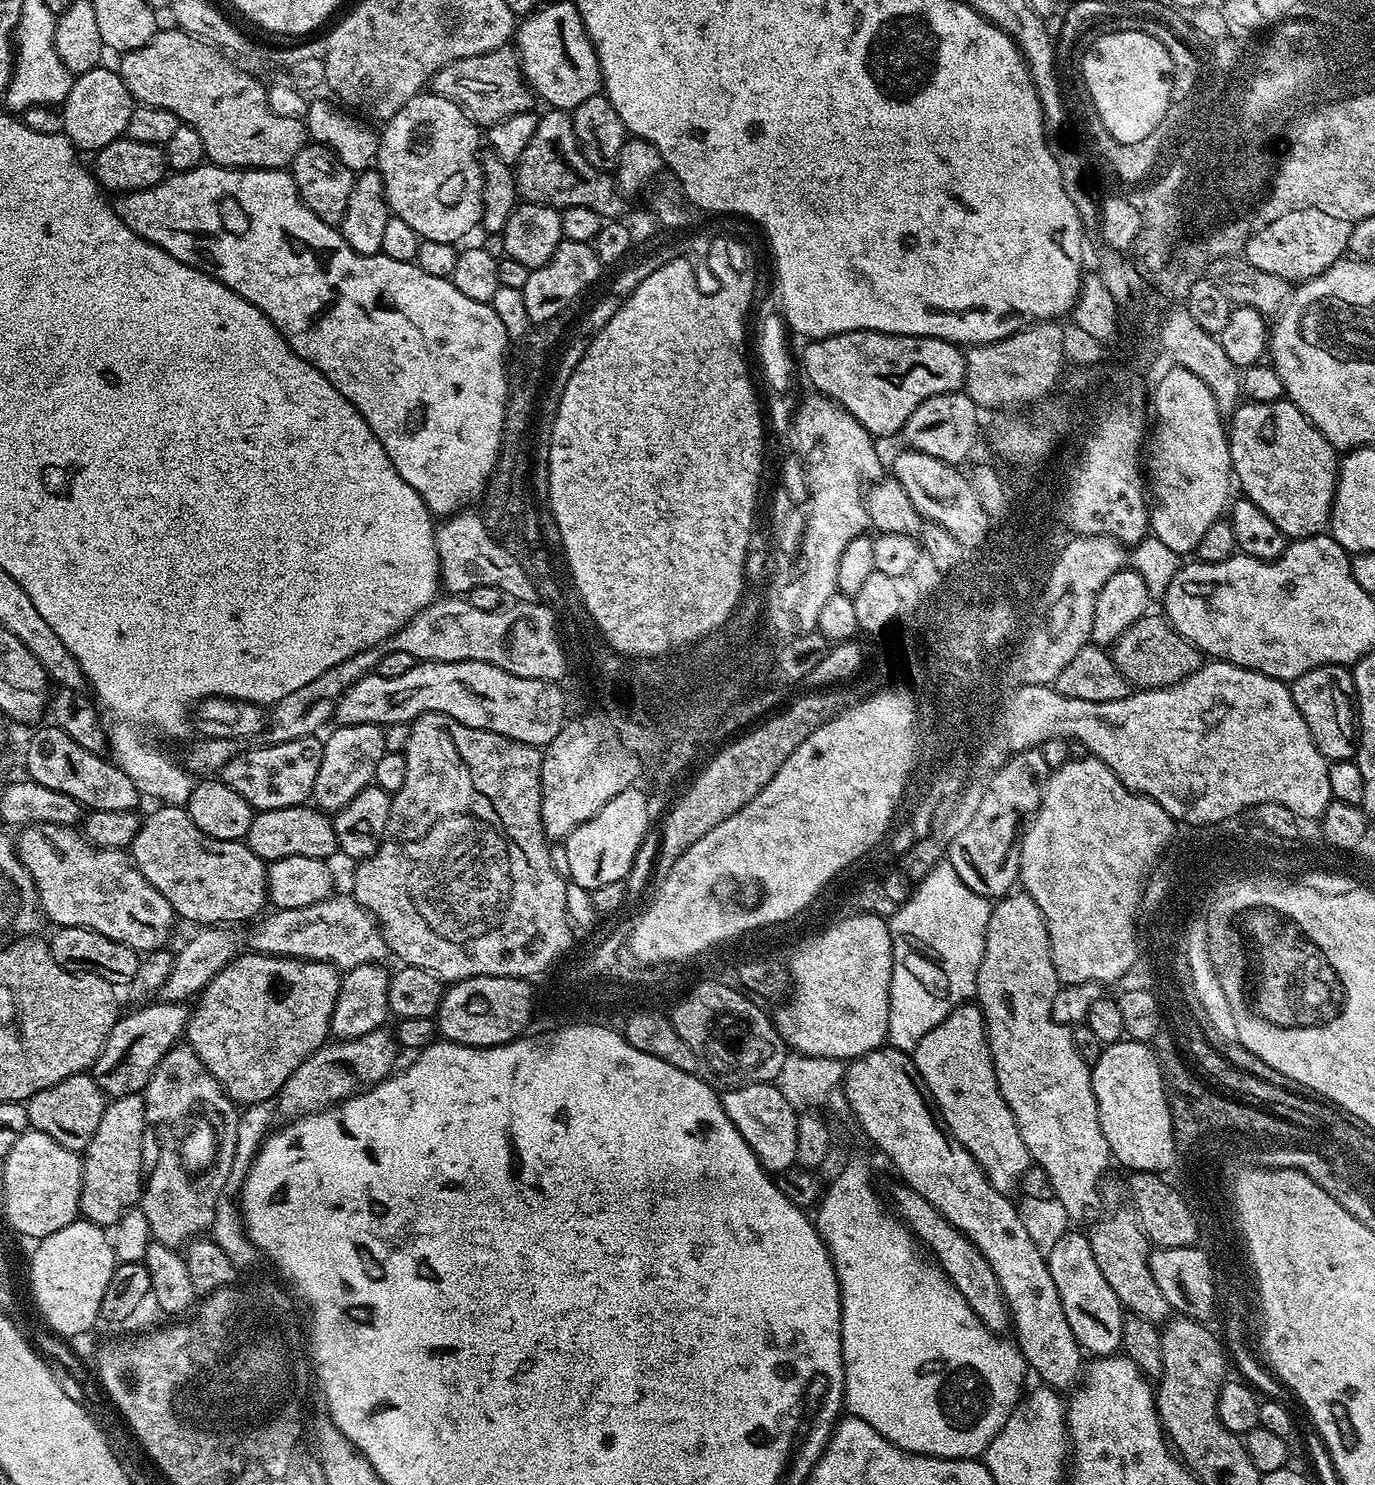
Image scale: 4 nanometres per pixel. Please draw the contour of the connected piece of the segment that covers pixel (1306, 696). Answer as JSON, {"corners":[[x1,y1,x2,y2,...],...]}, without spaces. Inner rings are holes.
{"corners":[[1323,664,1291,681,1290,687,1294,702,1320,753,1330,762,1353,759,1358,743,1358,717,1351,671,1343,664]]}

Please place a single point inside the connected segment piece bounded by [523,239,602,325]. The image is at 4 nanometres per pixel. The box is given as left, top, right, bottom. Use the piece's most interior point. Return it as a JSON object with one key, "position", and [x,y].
{"position":[573,267]}

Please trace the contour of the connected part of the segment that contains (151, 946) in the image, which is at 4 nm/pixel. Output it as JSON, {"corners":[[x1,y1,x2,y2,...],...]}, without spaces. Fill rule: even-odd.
{"corners":[[30,824,15,841,16,855,26,868,40,899,40,910,45,917,53,920,53,925,89,928,114,942,122,942,141,954,155,952,169,942,168,931,172,928,174,913,170,902,158,894,154,886,136,869,131,855,119,848,95,848,83,831,66,825]]}

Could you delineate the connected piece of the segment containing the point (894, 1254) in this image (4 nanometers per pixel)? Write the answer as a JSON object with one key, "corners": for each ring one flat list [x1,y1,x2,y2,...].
{"corners":[[866,1146,853,1147,849,1151,846,1169,835,1184,827,1185,828,1200,821,1199,818,1204,818,1209,820,1208,820,1220,818,1216,820,1239,824,1241,828,1251,833,1255,832,1264,836,1267,836,1277,840,1283,842,1297,840,1333,842,1334,842,1362,844,1363,844,1402,847,1411,851,1415,857,1416,862,1422,874,1426,874,1430,878,1430,878,1434,882,1434,882,1438,886,1438,894,1446,907,1452,913,1452,919,1456,946,1456,948,1460,983,1457,990,1442,998,1434,998,1430,1002,1430,1004,1417,1008,1416,1022,1399,1025,1388,1023,1382,1020,1381,1020,1368,1022,1369,1024,1356,1019,1350,1014,1350,1011,1339,1000,1341,1001,1337,994,1334,979,1320,978,1314,970,1308,966,1298,948,1281,947,1276,931,1259,928,1261,920,1257,921,1249,918,1247,917,1241,913,1239,911,1232,902,1230,901,1221,892,1214,884,1216,885,1205,883,1203,876,1205,875,1194,868,1192,872,1154,871,1147]]}

